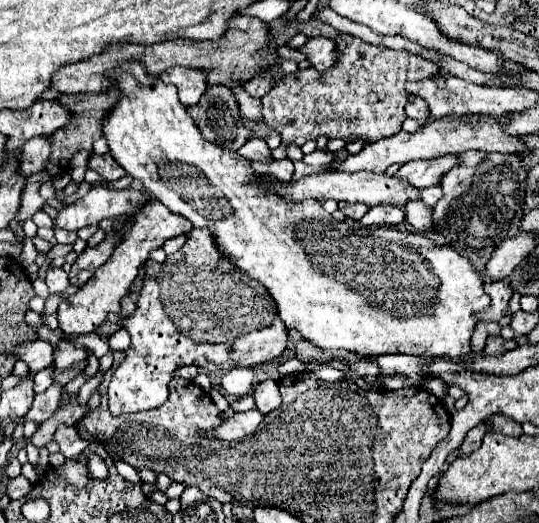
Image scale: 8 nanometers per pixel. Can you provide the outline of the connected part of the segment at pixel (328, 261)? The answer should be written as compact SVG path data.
M135 62L129 66L121 66L121 70L113 70L113 74L109 74L111 80L115 80L115 88L123 92L123 98L119 100L119 104L111 110L111 114L107 116L107 120L103 122L103 134L109 142L109 152L111 156L125 168L127 174L133 176L133 180L137 184L141 184L141 188L145 192L149 192L151 196L155 196L159 202L163 202L165 206L169 206L169 210L173 214L179 214L183 218L187 218L193 228L207 228L213 238L215 244L219 248L219 252L229 258L243 274L247 274L251 280L257 280L259 284L263 284L267 288L267 292L271 294L271 298L277 304L279 316L285 322L285 326L289 330L297 330L305 340L309 340L311 344L319 346L319 348L341 348L341 350L351 350L357 354L367 354L367 356L379 356L379 354L411 354L411 356L419 356L419 358L465 358L467 354L471 354L471 336L475 330L475 324L479 324L477 320L477 312L487 310L491 304L489 294L485 294L483 290L483 276L475 270L475 266L471 264L471 260L467 260L465 256L461 256L459 252L455 252L449 246L439 246L435 242L431 242L425 234L421 232L403 232L391 226L361 226L355 220L335 220L331 214L327 214L323 210L323 204L319 200L305 200L305 202L291 202L279 194L273 194L273 190L265 190L259 180L261 176L257 172L253 172L253 166L247 158L243 158L241 154L217 146L213 142L207 142L201 134L201 130L197 128L195 120L189 116L187 108L179 102L177 98L177 90L171 84L163 84L159 78L153 78L145 72L145 68Z

